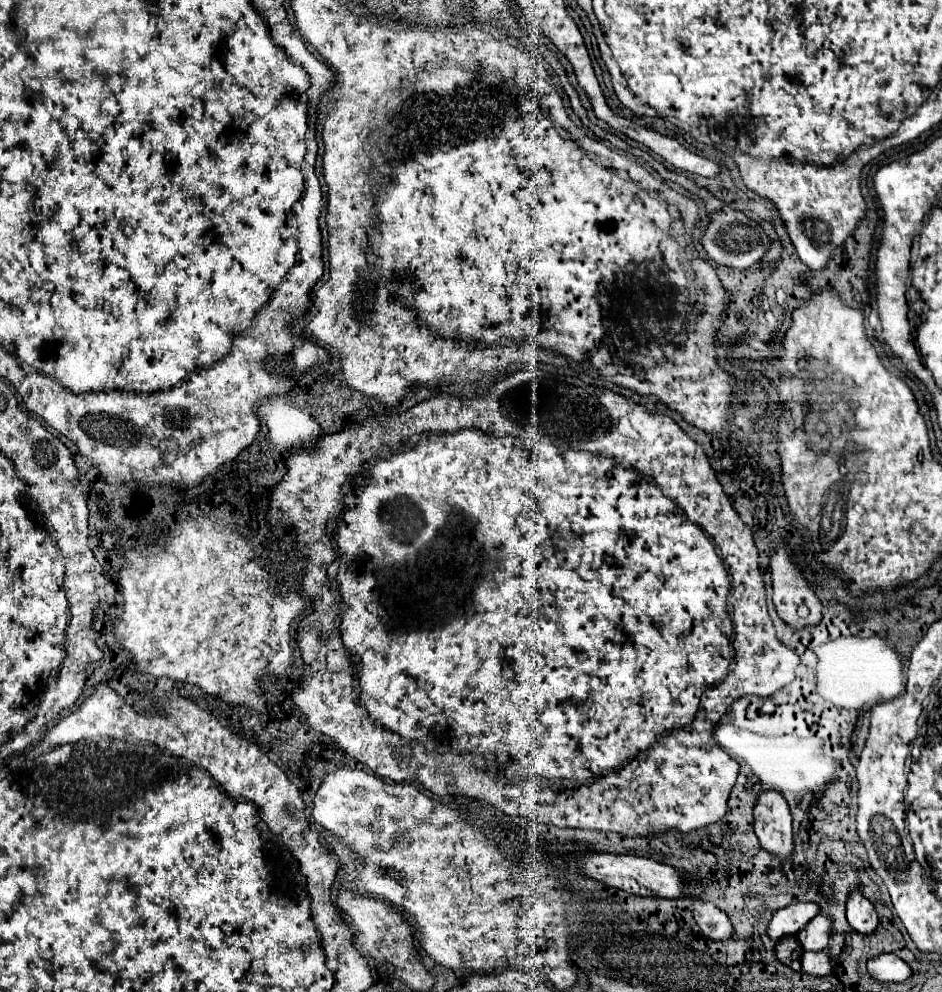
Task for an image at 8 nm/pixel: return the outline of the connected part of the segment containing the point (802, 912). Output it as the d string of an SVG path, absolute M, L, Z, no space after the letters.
M794 902L782 910L778 910L770 924L768 924L768 936L772 940L780 940L788 934L798 934L814 916L820 914L820 906L814 902Z

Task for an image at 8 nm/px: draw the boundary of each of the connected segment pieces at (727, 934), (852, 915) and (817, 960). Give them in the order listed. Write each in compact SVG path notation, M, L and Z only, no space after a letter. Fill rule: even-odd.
M696 902L692 908L692 914L694 914L694 920L706 938L710 938L714 942L732 940L734 926L732 926L730 918L722 910L718 910L714 904Z
M856 890L850 894L846 902L846 916L848 916L848 924L864 936L872 934L878 928L878 916L874 906Z
M820 950L820 952L804 952L802 956L802 970L808 972L808 974L814 974L814 976L826 976L832 972L832 958L826 950Z

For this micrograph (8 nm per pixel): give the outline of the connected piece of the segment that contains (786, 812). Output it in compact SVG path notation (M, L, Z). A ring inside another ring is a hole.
M762 792L754 808L754 832L768 854L788 860L794 854L792 816L788 802L778 792Z

